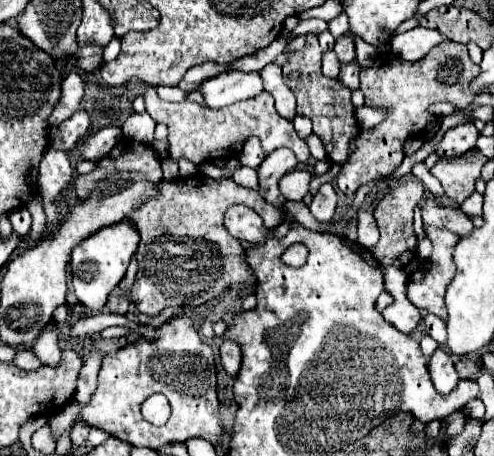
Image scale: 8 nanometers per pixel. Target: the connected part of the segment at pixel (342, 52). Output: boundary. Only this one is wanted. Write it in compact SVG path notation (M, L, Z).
M345 33L335 41L335 53L341 63L349 63L355 59L355 41L351 33Z

